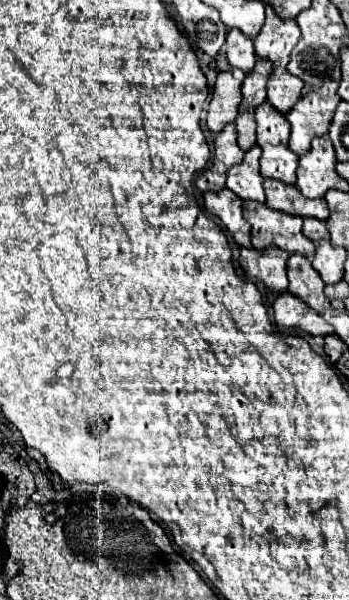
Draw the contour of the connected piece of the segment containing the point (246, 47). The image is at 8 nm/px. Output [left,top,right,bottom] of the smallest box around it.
[225,29,257,73]

